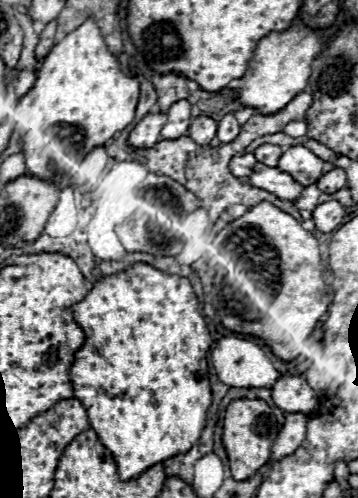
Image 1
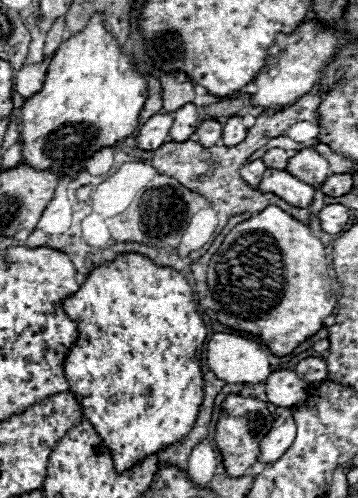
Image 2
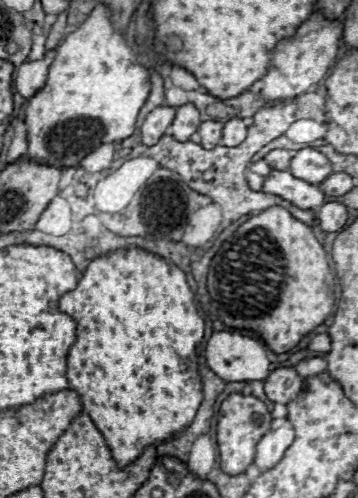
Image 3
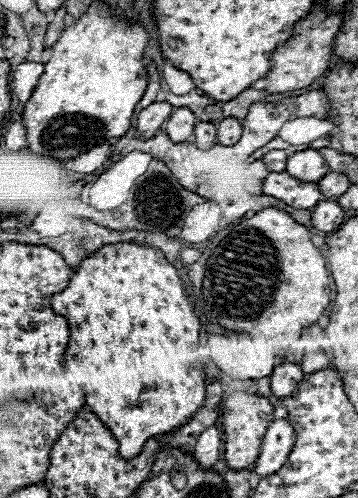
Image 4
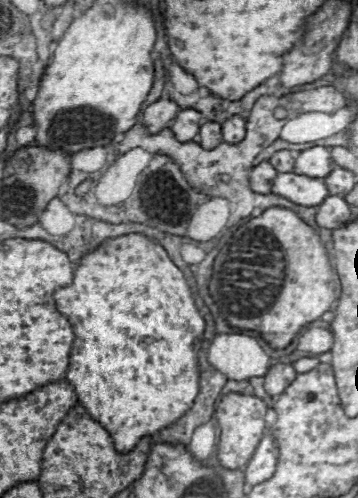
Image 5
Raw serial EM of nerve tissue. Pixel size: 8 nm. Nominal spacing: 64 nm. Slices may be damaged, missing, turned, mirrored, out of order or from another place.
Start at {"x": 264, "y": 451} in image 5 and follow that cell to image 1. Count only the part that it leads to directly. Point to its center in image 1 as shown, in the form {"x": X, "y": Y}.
{"x": 293, "y": 436}

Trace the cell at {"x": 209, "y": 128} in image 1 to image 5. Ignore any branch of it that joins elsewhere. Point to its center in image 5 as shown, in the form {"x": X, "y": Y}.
{"x": 211, "y": 133}

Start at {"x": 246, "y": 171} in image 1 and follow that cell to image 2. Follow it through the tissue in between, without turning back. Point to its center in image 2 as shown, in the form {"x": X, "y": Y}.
{"x": 252, "y": 172}

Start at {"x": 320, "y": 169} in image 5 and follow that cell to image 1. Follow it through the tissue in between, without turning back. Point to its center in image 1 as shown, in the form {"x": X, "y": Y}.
{"x": 302, "y": 165}

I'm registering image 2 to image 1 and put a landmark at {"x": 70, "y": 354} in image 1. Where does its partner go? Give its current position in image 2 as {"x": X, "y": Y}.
{"x": 64, "y": 350}

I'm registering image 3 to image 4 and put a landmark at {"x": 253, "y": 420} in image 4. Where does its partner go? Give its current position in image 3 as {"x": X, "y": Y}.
{"x": 248, "y": 421}

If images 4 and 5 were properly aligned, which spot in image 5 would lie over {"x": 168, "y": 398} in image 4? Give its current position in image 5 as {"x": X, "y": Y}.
{"x": 163, "y": 399}

